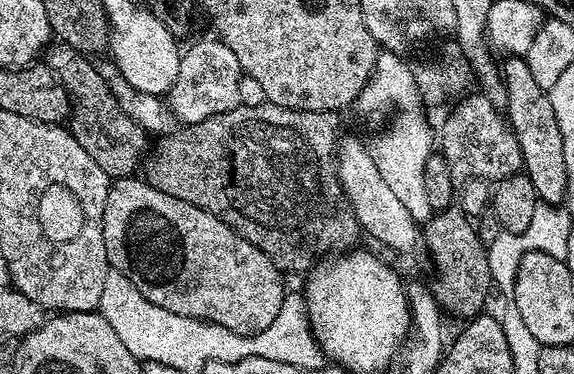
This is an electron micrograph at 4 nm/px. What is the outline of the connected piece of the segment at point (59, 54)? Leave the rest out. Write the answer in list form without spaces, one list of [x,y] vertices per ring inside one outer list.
[[[63,43],[49,44],[42,54],[42,61],[68,93],[70,132],[78,143],[82,143],[82,151],[86,151],[86,155],[90,155],[90,159],[94,159],[110,179],[133,176],[149,152],[150,137],[142,126],[126,115],[126,111],[122,111],[106,79],[102,79],[97,62]]]

